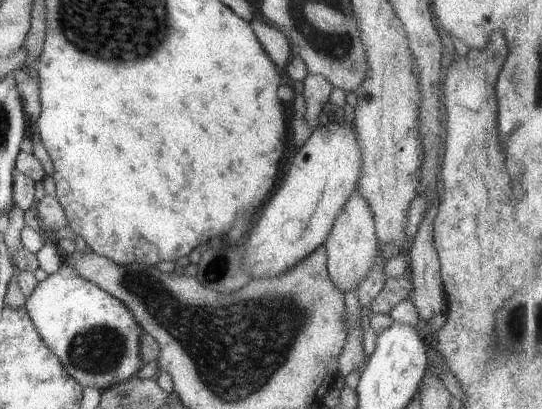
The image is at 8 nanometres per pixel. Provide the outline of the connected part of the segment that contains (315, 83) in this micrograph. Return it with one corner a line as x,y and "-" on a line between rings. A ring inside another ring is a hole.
308,73
303,78
302,94
306,105
303,119
307,121
311,131
318,126
317,116
322,105
329,101
331,90
332,85
322,75

